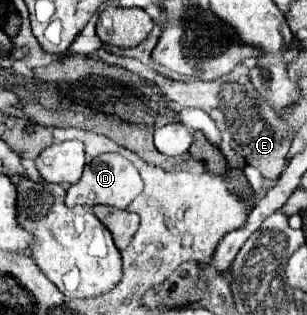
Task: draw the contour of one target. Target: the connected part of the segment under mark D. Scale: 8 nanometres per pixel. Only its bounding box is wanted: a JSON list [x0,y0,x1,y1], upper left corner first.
[66,153,144,209]

